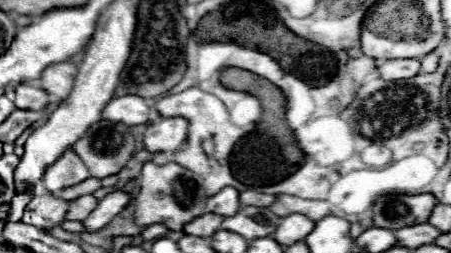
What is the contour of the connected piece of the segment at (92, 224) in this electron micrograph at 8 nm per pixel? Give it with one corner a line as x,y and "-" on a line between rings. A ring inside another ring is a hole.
113,189
107,197
103,197
99,201
99,205
95,207
95,211
83,221
87,231
97,231
101,227
105,227
115,215
119,215
127,203
131,201
131,193
127,193
125,189

